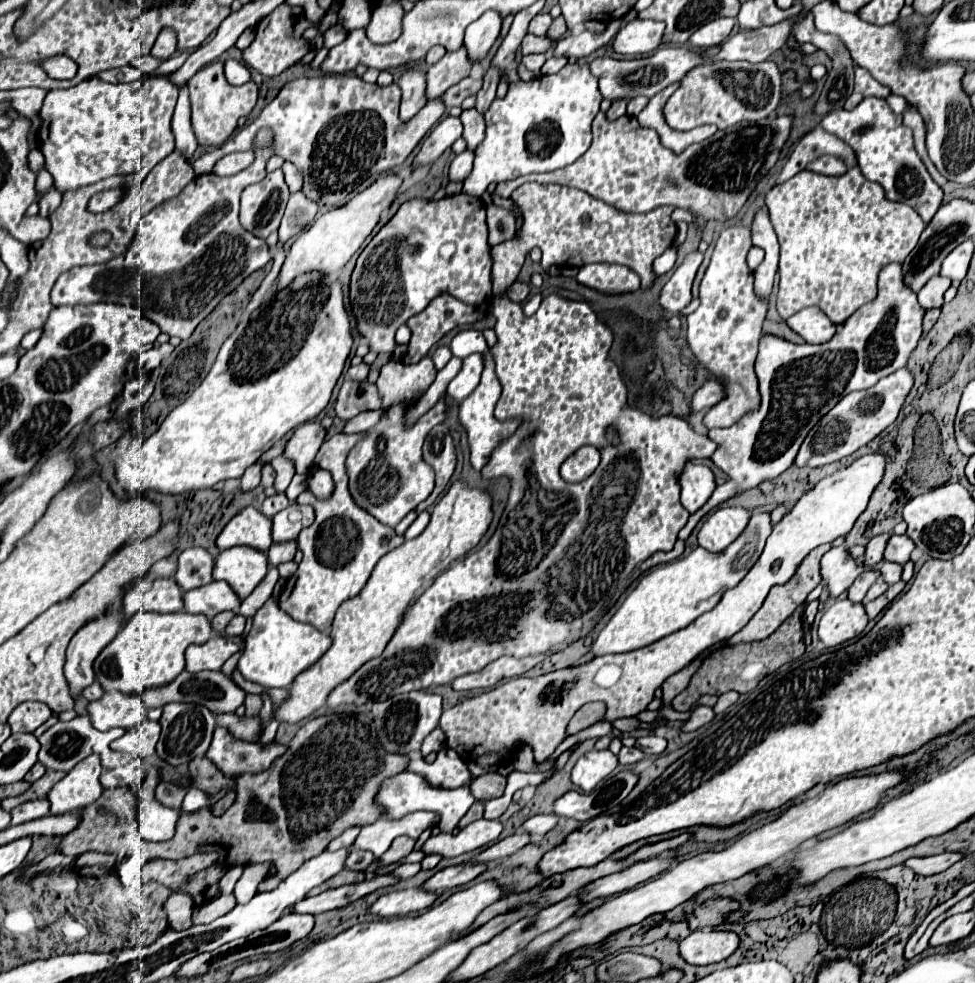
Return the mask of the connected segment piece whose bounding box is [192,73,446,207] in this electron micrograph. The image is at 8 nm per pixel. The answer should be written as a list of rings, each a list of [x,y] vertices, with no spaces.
[[[354,73],[304,77],[286,83],[276,99],[248,127],[240,129],[222,147],[204,153],[192,163],[196,175],[210,173],[214,163],[234,151],[254,151],[254,135],[262,127],[274,131],[274,153],[292,161],[302,173],[302,193],[330,207],[344,205],[362,181],[402,165],[422,137],[446,113],[440,99],[428,101],[424,109],[408,123],[398,117],[400,87],[396,83],[380,87],[366,83]]]

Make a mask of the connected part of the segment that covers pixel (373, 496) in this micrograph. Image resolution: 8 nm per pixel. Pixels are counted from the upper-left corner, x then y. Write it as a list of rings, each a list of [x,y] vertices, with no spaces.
[[[442,397],[410,429],[404,427],[404,411],[406,405],[390,407],[384,413],[382,421],[368,431],[368,437],[352,447],[346,459],[350,493],[354,501],[388,527],[396,527],[402,521],[402,517],[416,509],[418,503],[422,503],[434,489],[434,471],[422,461],[422,443],[430,429],[444,419],[446,403]]]

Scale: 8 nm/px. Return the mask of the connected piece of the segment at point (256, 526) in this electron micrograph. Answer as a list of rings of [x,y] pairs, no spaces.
[[[244,507],[236,513],[216,539],[218,549],[230,549],[236,545],[248,545],[260,551],[268,551],[272,545],[272,519],[262,515],[254,507]]]

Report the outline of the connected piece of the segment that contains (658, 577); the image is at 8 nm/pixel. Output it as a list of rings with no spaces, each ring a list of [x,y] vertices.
[[[754,513],[744,533],[726,551],[710,553],[702,547],[696,547],[688,557],[658,565],[648,571],[608,621],[608,625],[600,631],[590,647],[590,653],[596,657],[608,653],[628,653],[652,645],[654,641],[690,625],[696,617],[710,611],[728,589],[736,587],[746,577],[746,573],[758,561],[770,531],[770,513]]]

